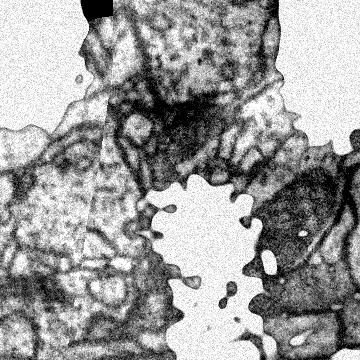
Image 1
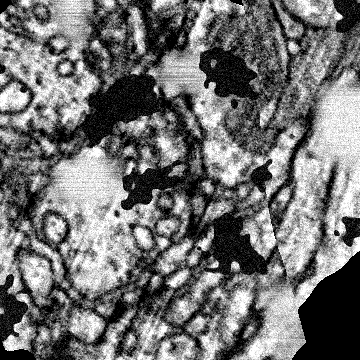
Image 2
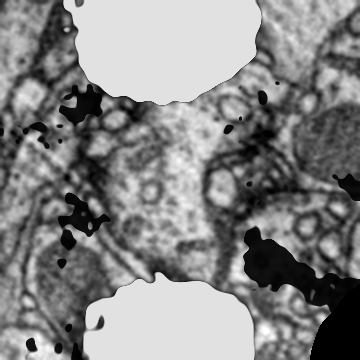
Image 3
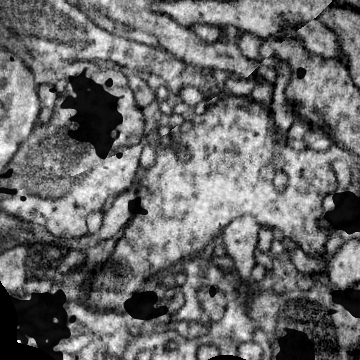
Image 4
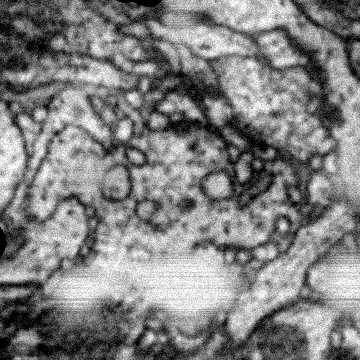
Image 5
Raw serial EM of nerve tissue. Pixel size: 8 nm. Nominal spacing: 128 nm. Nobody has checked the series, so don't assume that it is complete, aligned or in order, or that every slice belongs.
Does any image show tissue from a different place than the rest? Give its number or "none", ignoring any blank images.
none

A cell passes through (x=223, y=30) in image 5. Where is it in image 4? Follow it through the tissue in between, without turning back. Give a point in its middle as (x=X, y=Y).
(x=250, y=44)

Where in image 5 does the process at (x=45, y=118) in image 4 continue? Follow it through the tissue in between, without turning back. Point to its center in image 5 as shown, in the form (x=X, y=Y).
(x=31, y=130)

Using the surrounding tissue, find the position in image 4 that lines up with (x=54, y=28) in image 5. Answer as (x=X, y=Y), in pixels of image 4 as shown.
(x=99, y=2)

